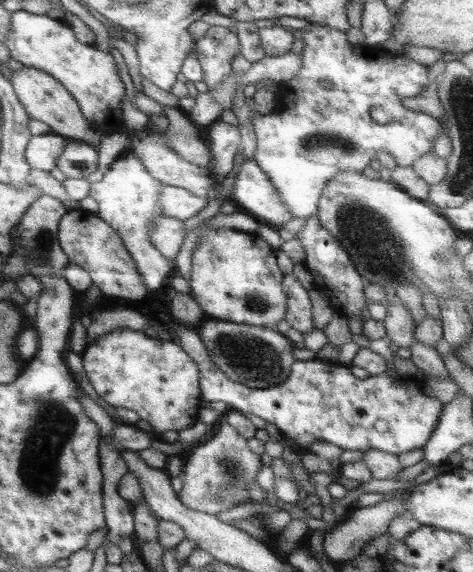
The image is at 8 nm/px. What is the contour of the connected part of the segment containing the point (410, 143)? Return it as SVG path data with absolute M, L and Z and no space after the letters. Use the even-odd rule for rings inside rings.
M313 26L306 32L300 35L303 41L303 50L298 54L299 60L301 60L301 66L299 66L299 72L295 76L291 77L287 81L279 83L281 92L277 96L277 101L274 101L274 107L267 115L260 115L253 111L252 126L254 127L254 134L256 137L256 148L253 152L253 161L262 168L264 172L270 177L270 183L277 188L278 196L283 199L283 203L287 203L287 211L291 211L291 219L297 219L297 217L308 218L310 215L316 215L317 213L317 200L321 194L321 191L325 188L326 182L331 180L331 177L335 176L337 170L353 170L353 172L361 172L364 167L370 165L372 159L377 159L379 152L387 152L395 158L395 165L397 166L409 166L411 162L423 154L427 154L431 151L431 142L433 138L443 132L443 127L437 118L427 115L422 111L413 111L413 109L407 109L403 107L401 100L405 98L413 98L419 94L419 92L425 90L427 86L428 77L427 69L425 66L410 59L402 57L368 57L361 53L361 49L358 46L351 45L344 38L343 31L337 31L327 26ZM319 81L329 81L331 86L325 88L319 84ZM373 107L380 107L385 114L388 115L388 122L385 124L379 124L373 121L369 114L369 109Z

